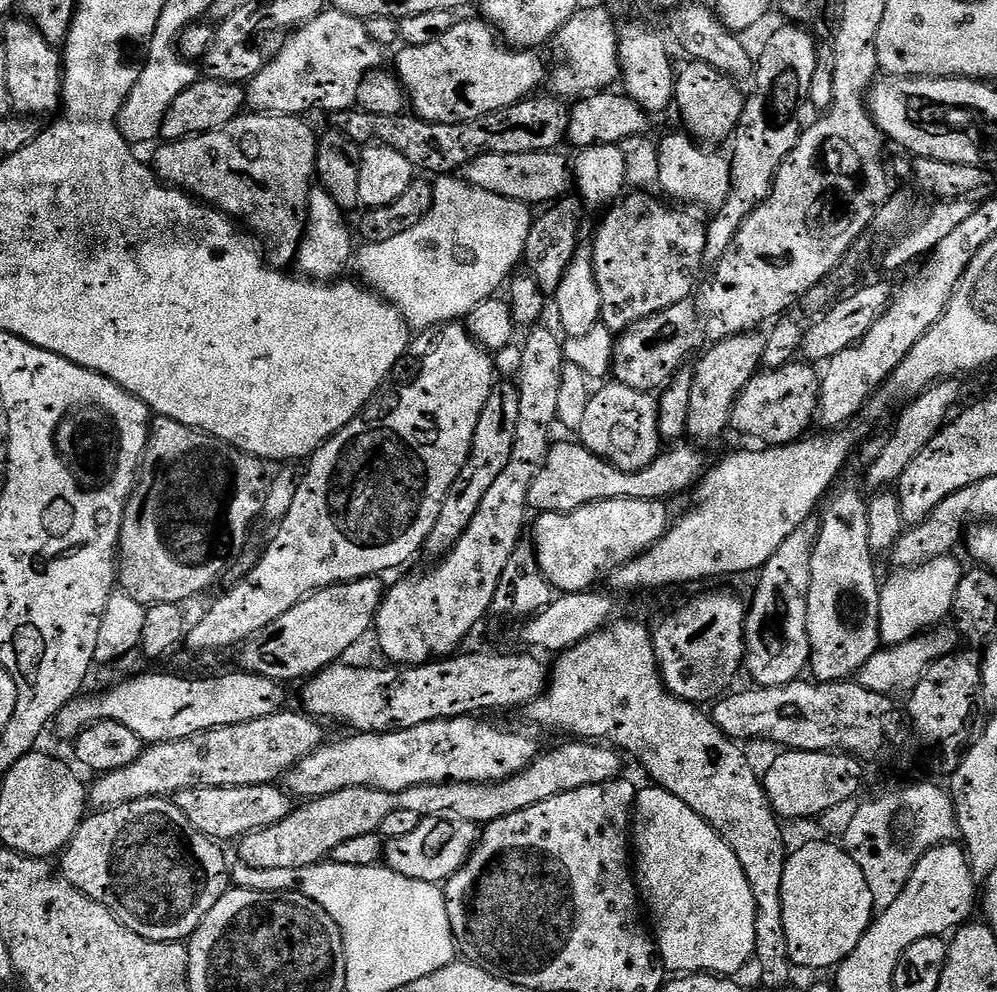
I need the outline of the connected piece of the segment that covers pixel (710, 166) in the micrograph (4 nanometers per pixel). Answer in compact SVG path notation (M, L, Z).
M682 132L659 139L657 147L660 166L658 184L670 196L669 199L699 207L708 206L711 203L718 206L724 202L732 185L732 165L725 155L722 157L712 153L715 151L704 149Z

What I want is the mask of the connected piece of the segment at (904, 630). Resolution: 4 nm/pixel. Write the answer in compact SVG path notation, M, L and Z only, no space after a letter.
M955 555L934 558L917 568L905 568L893 571L893 576L883 581L880 590L880 639L885 645L901 644L913 640L918 635L927 633L943 616L947 617L954 606L954 598L958 594L958 582L962 575L962 567Z

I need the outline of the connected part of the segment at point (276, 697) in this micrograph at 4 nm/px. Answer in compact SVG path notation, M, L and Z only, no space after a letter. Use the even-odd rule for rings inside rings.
M235 670L221 676L204 676L201 680L187 680L184 676L160 674L140 676L132 674L121 684L113 686L101 696L81 694L71 700L56 716L54 732L68 742L75 741L91 724L100 720L122 722L134 730L138 738L149 745L165 744L171 740L185 740L200 732L209 732L222 726L238 726L242 722L254 722L258 718L270 718L285 711L285 685L253 672Z

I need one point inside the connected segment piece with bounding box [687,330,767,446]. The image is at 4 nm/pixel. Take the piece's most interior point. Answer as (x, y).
(721, 375)

